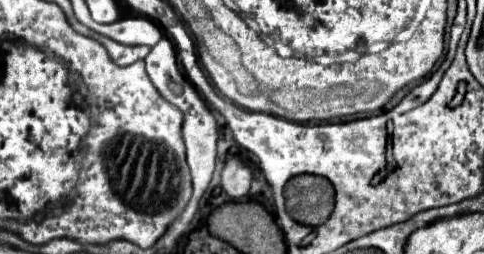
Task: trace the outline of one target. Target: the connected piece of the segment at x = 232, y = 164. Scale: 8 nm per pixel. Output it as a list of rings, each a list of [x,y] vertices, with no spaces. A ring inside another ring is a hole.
[[[232,157],[224,165],[222,189],[230,195],[230,199],[234,199],[234,201],[244,199],[250,191],[250,181],[252,181],[252,171],[238,157]]]

